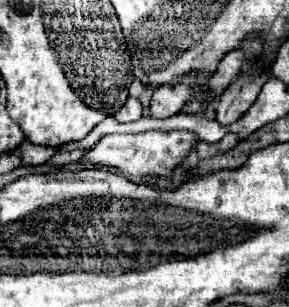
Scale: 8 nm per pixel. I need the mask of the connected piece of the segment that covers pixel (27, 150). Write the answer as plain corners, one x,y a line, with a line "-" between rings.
23,140
17,152
21,156
21,166
39,166
39,164
45,164
45,160
49,160
57,152
57,148
43,148
43,146
31,144
29,140

